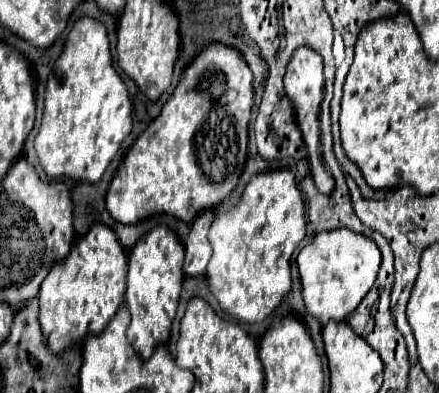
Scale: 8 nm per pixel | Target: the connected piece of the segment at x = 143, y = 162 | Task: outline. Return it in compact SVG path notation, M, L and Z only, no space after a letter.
M210 43L208 47L204 47L196 57L194 61L184 69L184 75L178 83L178 87L174 89L174 93L170 95L170 99L164 103L160 115L156 119L150 121L150 125L146 127L146 131L134 141L134 145L128 149L126 157L122 159L110 187L108 187L108 193L106 193L106 209L108 213L120 221L120 223L136 223L140 221L142 217L146 215L154 215L154 213L168 213L168 215L174 215L186 223L190 223L202 209L212 209L214 205L218 205L220 201L224 201L230 191L236 187L238 183L238 177L240 173L244 171L244 163L246 163L246 155L248 155L248 121L250 121L250 111L252 111L252 105L254 105L254 89L252 89L252 71L248 67L248 63L244 61L242 53L234 47L228 47L224 43Z

